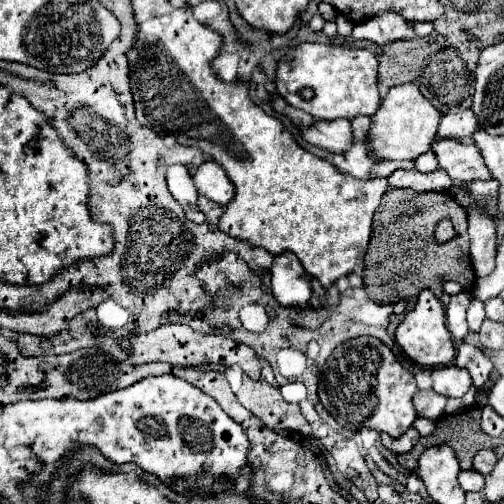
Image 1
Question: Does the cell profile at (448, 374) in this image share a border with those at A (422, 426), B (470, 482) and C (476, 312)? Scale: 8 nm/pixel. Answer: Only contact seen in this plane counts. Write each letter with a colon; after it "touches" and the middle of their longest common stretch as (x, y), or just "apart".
A: apart
B: apart
C: apart

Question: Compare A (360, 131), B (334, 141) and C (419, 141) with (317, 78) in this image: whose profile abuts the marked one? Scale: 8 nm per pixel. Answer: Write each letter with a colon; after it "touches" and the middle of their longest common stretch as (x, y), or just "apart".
A: touches (361, 115)
B: touches (333, 119)
C: touches (377, 108)

